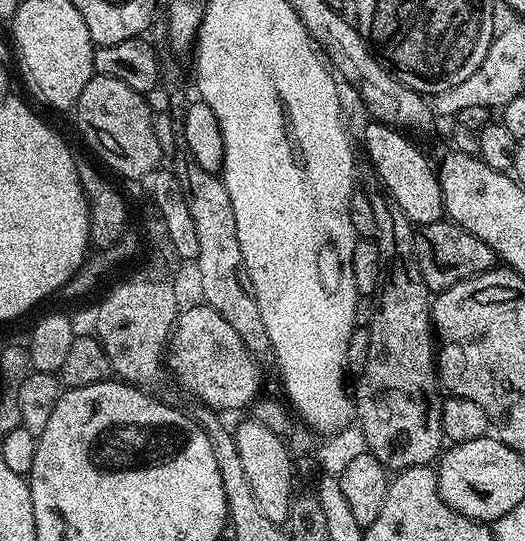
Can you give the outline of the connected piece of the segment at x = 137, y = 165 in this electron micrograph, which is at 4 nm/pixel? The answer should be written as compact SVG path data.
M94 73L93 78L87 80L87 88L83 88L75 107L77 130L85 137L86 144L115 173L125 178L148 179L162 165L163 155L159 140L155 140L154 111L149 110L149 100L146 95L135 92L135 88L111 80L111 76Z

